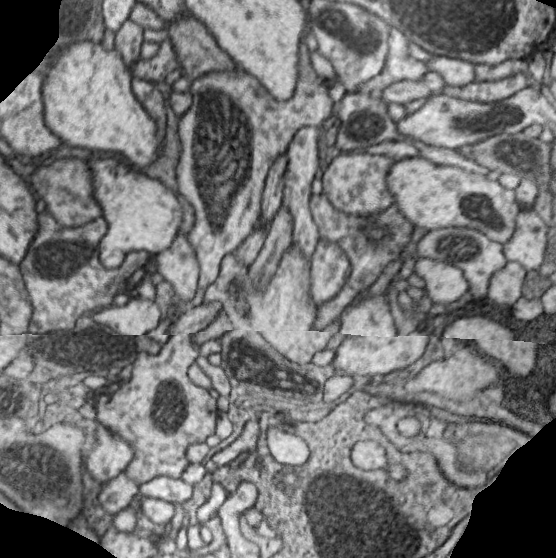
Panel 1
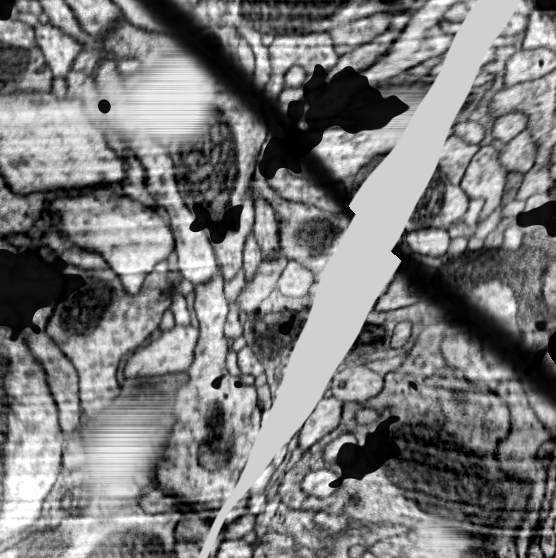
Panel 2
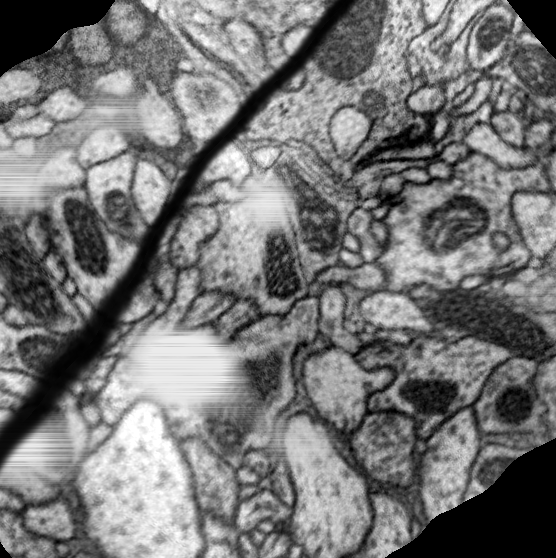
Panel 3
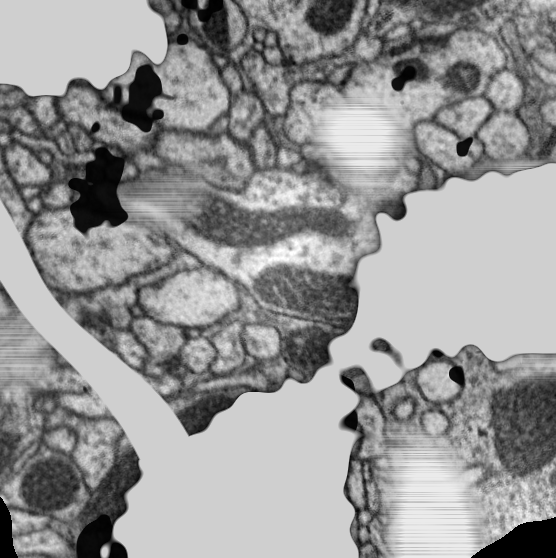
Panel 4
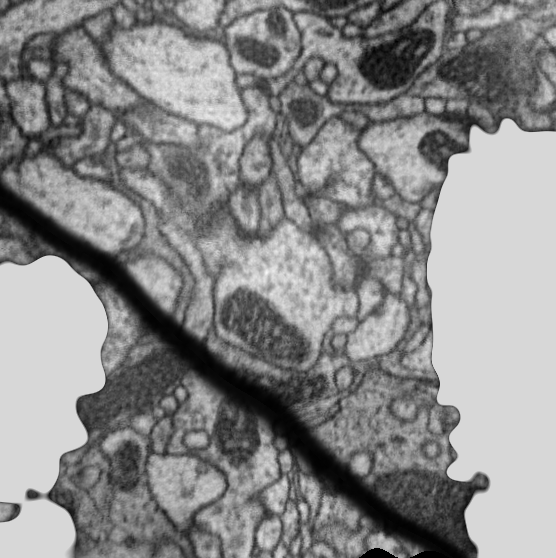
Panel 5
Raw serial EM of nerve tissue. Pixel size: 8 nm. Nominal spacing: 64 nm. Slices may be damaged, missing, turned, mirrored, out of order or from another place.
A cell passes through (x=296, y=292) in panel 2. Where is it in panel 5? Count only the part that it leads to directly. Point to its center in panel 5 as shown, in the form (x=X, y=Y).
(x=279, y=294)

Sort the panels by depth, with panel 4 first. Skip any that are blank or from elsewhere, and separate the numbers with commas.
4, 5, 3, 1, 2

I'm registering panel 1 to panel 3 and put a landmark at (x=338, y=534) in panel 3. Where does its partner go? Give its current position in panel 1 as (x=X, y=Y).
(x=78, y=86)

